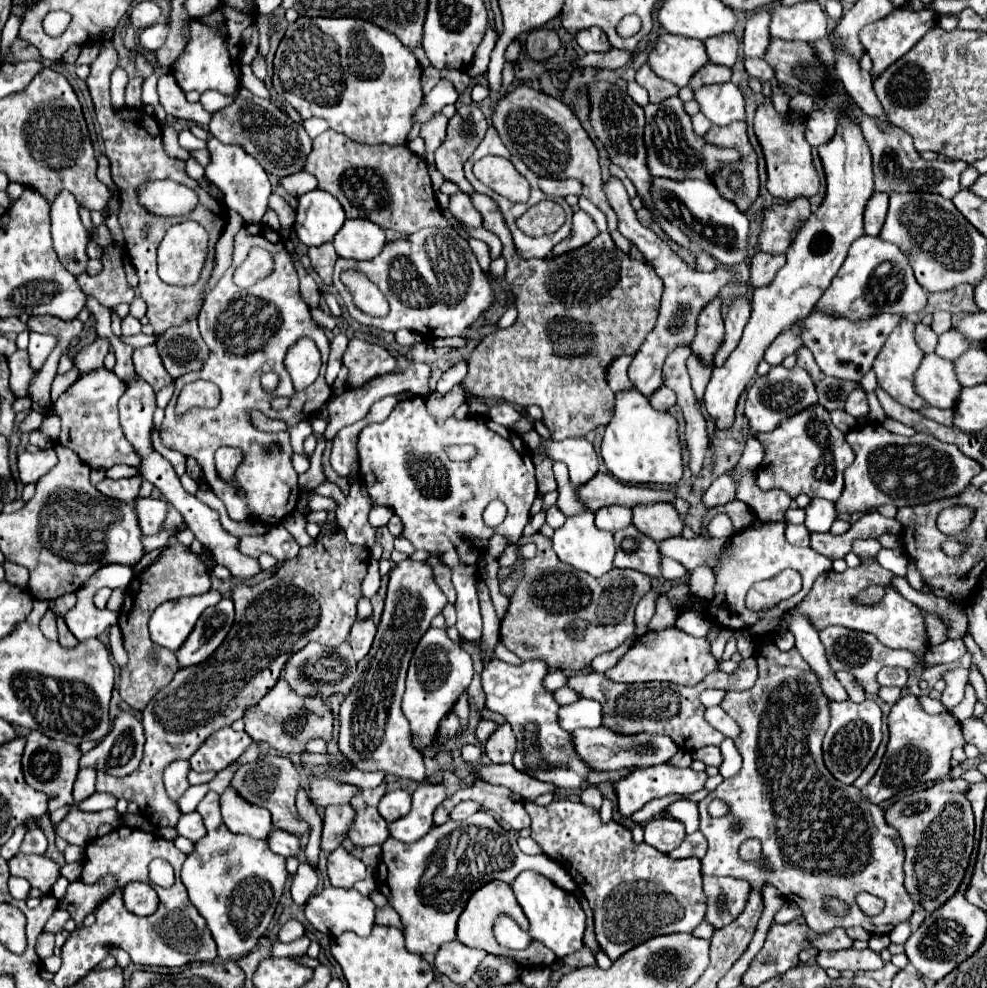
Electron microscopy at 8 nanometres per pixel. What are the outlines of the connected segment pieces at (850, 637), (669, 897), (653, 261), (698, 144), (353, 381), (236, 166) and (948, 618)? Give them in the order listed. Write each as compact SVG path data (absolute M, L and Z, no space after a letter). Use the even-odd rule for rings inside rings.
M827 626L819 634L821 634L821 642L825 646L831 670L833 672L845 670L845 672L853 674L863 684L865 692L869 692L869 694L877 692L875 676L883 666L901 666L905 670L913 670L913 668L919 668L919 664L921 664L911 652L891 650L891 648L883 646L881 642L877 642L877 638L873 638L873 634L867 634L867 632L855 632L855 630L843 628L843 626Z
M553 800L549 806L537 806L533 802L525 802L525 810L531 816L531 838L543 848L543 852L565 866L565 870L573 876L579 890L585 894L593 914L595 914L595 936L601 950L615 962L625 952L635 948L637 944L673 932L693 932L703 920L707 912L707 896L703 892L701 882L701 864L697 858L673 860L657 848L641 842L633 842L631 832L611 820L603 822L599 810L589 808L581 802L569 800Z
M611 176L605 182L605 192L609 194L609 202L611 202L613 210L617 212L619 232L639 248L639 252L643 254L645 262L651 264L655 268L657 276L663 280L663 298L661 298L659 318L655 322L655 328L647 334L643 346L633 356L633 362L629 366L629 378L631 378L633 386L637 390L641 390L645 396L649 396L649 394L653 394L653 390L657 390L663 384L663 380L661 380L661 366L663 366L667 354L673 352L681 344L689 346L693 342L693 338L697 334L697 318L699 318L701 310L717 296L721 286L727 284L729 272L723 270L723 268L721 270L713 270L713 272L699 272L699 270L691 268L651 228L641 226L637 216L635 216L635 210L629 204L629 194L627 194L625 186L621 184L621 180Z
M673 96L659 104L647 104L645 106L645 150L647 150L647 166L651 176L663 176L663 178L701 178L711 180L713 172L735 162L737 152L729 148L715 148L707 142L703 142L701 136L697 136L691 130L691 118L683 110L683 102Z
M359 338L349 340L347 352L343 356L343 364L351 370L349 372L351 388L365 384L373 376L387 374L387 372L395 370L395 360L383 346L365 342Z
M217 138L207 142L207 148L211 152L211 164L205 168L205 176L209 180L213 180L225 194L225 204L239 212L245 222L261 222L265 210L267 210L267 200L271 196L271 182L265 174L265 170L261 168L261 164L257 164L257 160L253 156L249 156L241 146L229 146L223 142L217 142Z
M897 576L897 580L893 584L907 600L917 604L921 610L927 610L929 614L939 616L947 628L947 638L963 638L963 634L967 630L967 614L961 604L935 596L931 592L913 590L903 576Z

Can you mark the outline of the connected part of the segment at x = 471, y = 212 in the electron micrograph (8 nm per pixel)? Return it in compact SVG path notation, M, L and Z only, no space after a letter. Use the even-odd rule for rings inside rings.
M457 192L449 198L449 212L469 226L481 226L481 214L477 214L471 198L465 192Z

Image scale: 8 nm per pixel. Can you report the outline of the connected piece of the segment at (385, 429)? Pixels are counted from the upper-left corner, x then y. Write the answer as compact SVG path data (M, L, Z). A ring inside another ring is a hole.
M411 396L401 400L385 422L367 424L361 430L359 466L361 482L373 506L389 506L405 526L403 536L417 550L443 556L443 562L453 572L453 586L457 590L455 626L463 638L479 638L481 614L475 590L479 550L473 546L473 538L489 538L495 532L521 534L529 522L529 508L537 496L537 480L525 444L517 450L511 430L479 414L465 420L449 416L445 426L439 426L429 414L425 400ZM447 444L473 444L477 454L467 462L453 462L443 452ZM491 500L501 500L507 506L507 516L497 528L489 528L481 516Z

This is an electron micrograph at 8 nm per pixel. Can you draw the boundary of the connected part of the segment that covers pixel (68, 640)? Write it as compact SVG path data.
M57 618L57 630L59 630L59 644L61 644L63 648L73 648L73 646L79 644L79 640L77 640L77 638L69 632L69 628L65 626L63 618Z

